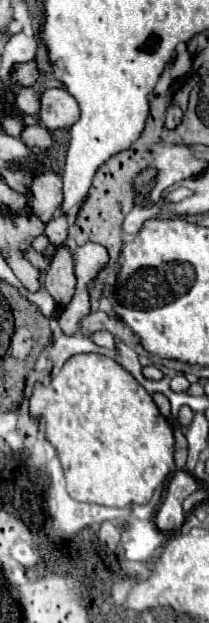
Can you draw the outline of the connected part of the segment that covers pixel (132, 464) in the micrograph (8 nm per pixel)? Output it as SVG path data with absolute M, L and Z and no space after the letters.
M101 354L71 356L49 384L35 384L29 400L33 418L45 422L45 436L59 454L61 468L67 478L67 492L79 502L101 506L131 508L151 500L153 490L171 474L173 462L173 430L157 410L151 394L137 384L115 360Z

